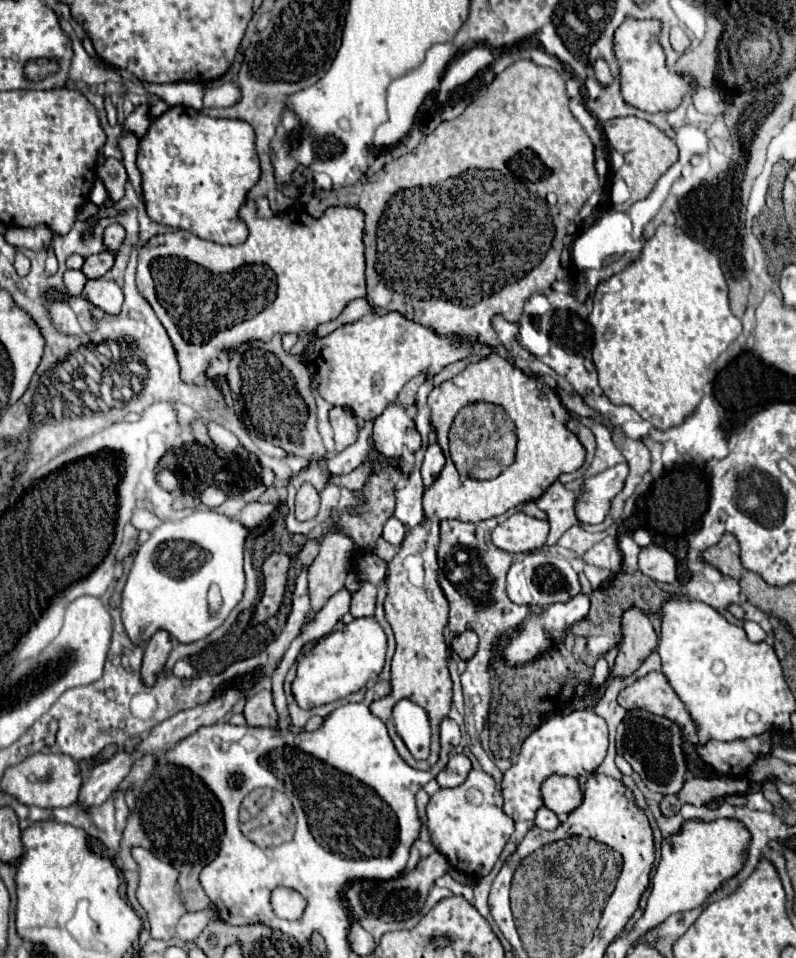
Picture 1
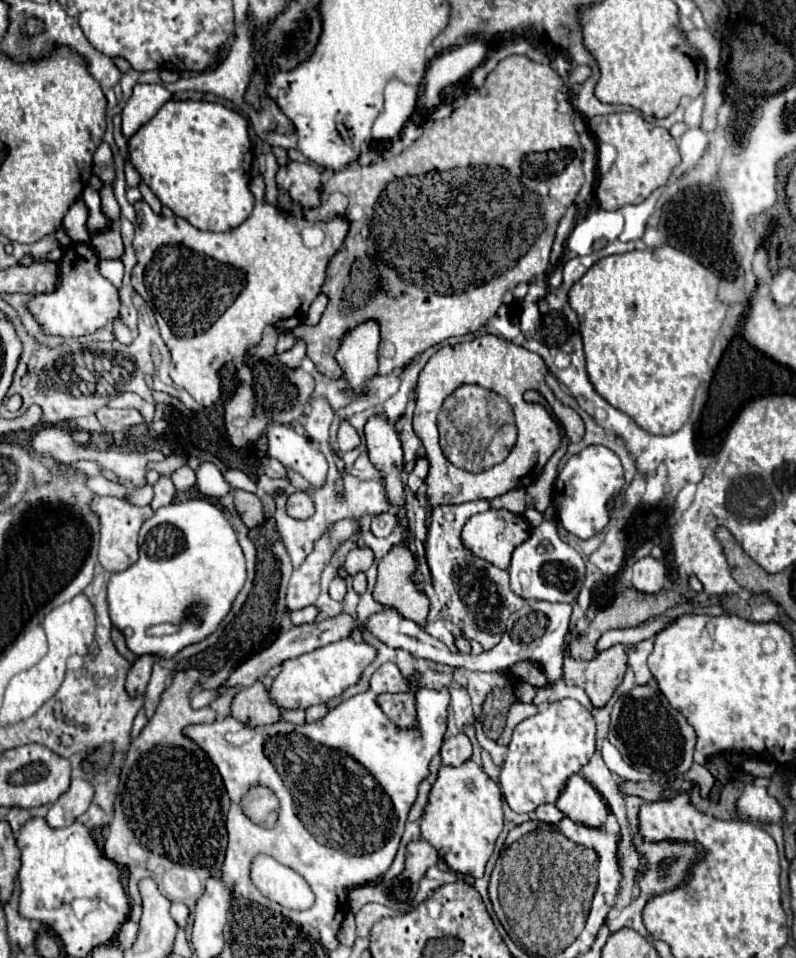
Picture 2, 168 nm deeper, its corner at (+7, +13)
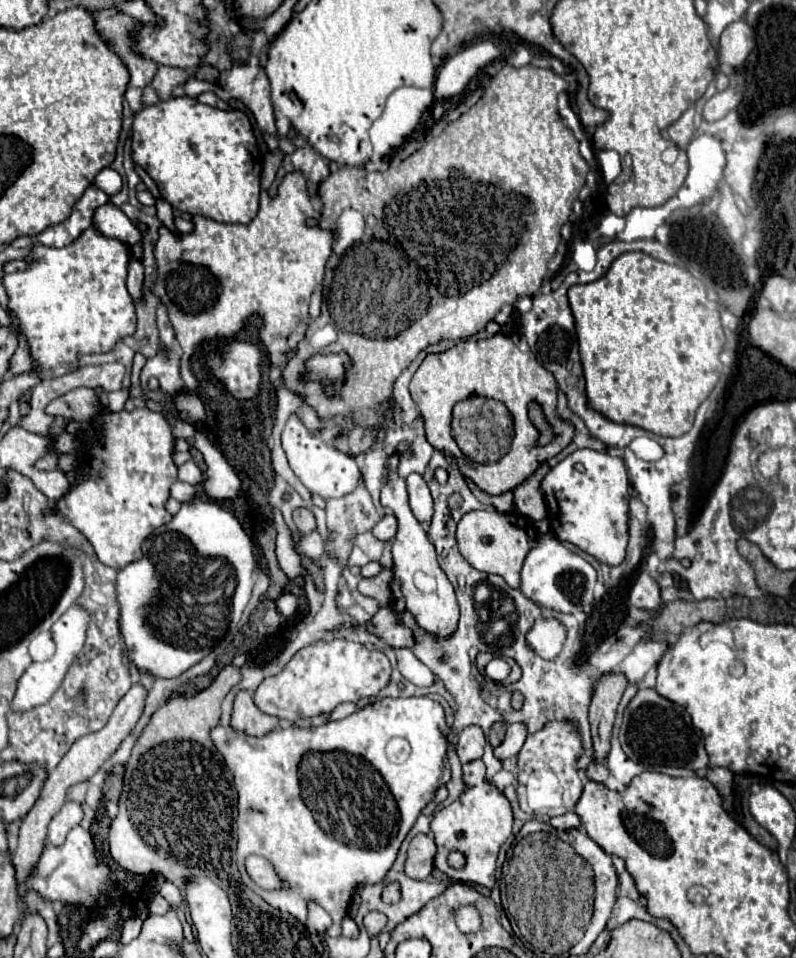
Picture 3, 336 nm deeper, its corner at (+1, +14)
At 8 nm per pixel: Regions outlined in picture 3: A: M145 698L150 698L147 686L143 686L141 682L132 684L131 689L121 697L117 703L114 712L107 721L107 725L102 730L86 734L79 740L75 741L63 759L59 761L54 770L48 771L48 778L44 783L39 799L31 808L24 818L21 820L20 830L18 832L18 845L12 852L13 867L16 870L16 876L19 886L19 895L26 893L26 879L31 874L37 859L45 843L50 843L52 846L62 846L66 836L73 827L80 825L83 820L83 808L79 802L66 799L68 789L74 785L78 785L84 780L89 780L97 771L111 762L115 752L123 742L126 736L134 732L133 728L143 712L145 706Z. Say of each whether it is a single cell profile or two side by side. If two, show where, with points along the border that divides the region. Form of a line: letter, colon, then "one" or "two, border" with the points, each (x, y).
A: two, border (66, 799), (48, 823), (45, 838), (47, 841)

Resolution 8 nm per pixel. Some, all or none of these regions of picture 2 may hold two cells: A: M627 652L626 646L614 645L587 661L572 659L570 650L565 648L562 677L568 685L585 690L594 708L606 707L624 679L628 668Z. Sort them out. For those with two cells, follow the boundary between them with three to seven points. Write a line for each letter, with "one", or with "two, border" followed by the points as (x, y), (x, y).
A: one

